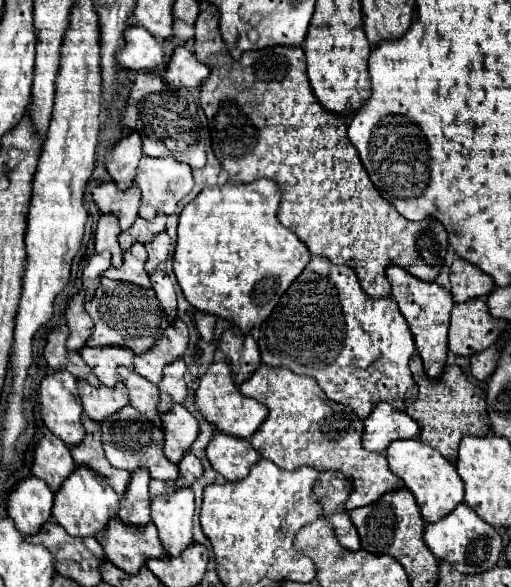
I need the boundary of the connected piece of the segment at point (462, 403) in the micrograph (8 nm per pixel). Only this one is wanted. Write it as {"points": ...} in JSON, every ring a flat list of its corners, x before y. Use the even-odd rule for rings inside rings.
{"points":[[417,352,411,356,409,368,411,368,415,384,419,386,419,396,417,396,415,404,407,410,407,414,421,426,419,440,429,444,431,448,435,448,449,462,455,462,461,438,487,436,487,432,489,432,485,394,479,386,475,386,473,382,467,380,467,376,461,372,459,366,447,366,443,376,437,380,437,384,427,378]]}

